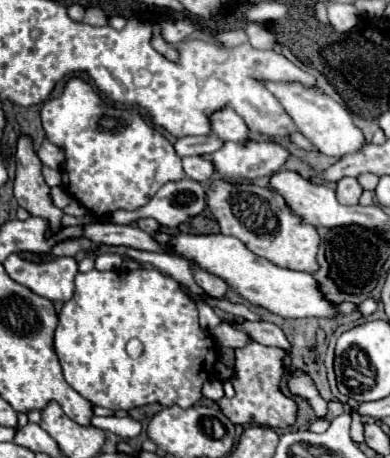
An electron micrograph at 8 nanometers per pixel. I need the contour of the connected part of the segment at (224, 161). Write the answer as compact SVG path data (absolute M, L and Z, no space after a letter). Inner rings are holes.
M247 139L245 145L229 141L219 151L203 157L213 161L225 179L255 179L281 169L291 159L291 151L271 139Z

